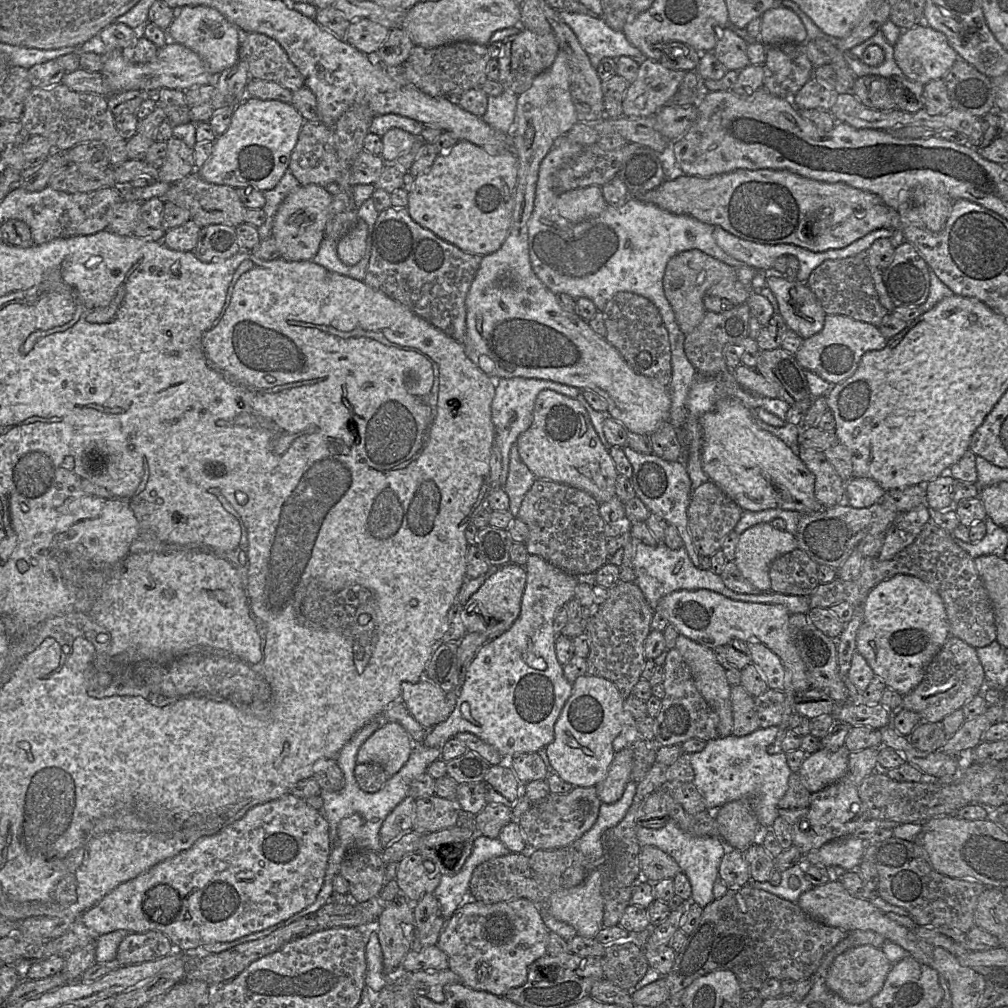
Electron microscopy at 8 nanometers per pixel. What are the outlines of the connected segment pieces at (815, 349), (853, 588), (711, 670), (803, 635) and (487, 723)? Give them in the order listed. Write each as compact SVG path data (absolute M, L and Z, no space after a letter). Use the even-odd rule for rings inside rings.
M827 314L822 330L804 339L794 357L804 370L810 370L835 385L854 374L866 352L883 349L887 340L876 325L845 315Z
M931 520L923 527L914 542L892 559L880 561L865 557L860 574L850 581L836 577L827 584L819 584L809 595L810 609L829 608L838 602L848 602L854 607L863 605L870 590L878 583L897 574L915 576L941 597L950 625L950 636L955 636L974 648L981 648L996 640L997 628L992 602L976 570L974 559L956 542L952 533Z
M681 634L675 648L692 672L697 690L710 708L718 715L719 738L730 736L733 730L731 685L713 650Z
M793 613L789 617L791 639L806 667L811 688L824 691L836 704L850 701L844 681L838 672L837 646L835 639L825 635L809 620L807 614Z
M529 554L524 568L527 579L519 617L506 632L479 649L467 670L454 710L446 721L428 730L420 745L439 747L458 733L469 732L494 746L505 759L512 759L521 753L538 752L554 740L555 723L572 693L572 684L565 678L556 655L555 641L559 632L555 629L554 616L559 607L574 598L578 581L537 555ZM537 657L546 661L545 670L530 667L530 661Z

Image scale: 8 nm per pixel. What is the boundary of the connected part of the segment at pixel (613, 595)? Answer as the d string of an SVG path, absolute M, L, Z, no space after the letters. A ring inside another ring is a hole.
M618 580L608 589L608 598L599 606L597 613L588 619L587 675L613 682L624 700L633 694L634 686L641 679L647 660L644 642L651 632L653 613L654 610L635 583Z

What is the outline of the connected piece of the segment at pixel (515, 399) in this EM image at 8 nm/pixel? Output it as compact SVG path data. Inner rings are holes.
M514 377L514 378L499 378L495 379L496 389L495 396L493 398L491 404L491 417L492 422L495 428L495 445L499 449L501 454L501 474L499 478L499 487L501 485L504 486L509 470L509 455L510 449L512 445L514 445L521 433L526 431L532 424L533 421L533 411L534 405L537 395L545 389L553 390L557 393L563 394L570 398L577 399L581 405L586 409L593 427L597 432L599 439L602 445L609 450L612 445L610 445L604 435L603 432L603 422L607 415L602 412L598 412L594 410L591 405L587 402L587 400L582 395L582 390L561 384L558 382L550 381L550 380L541 380L535 378L522 378L522 377Z

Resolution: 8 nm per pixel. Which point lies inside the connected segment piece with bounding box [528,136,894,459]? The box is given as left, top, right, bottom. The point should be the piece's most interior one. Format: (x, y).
(625, 249)

